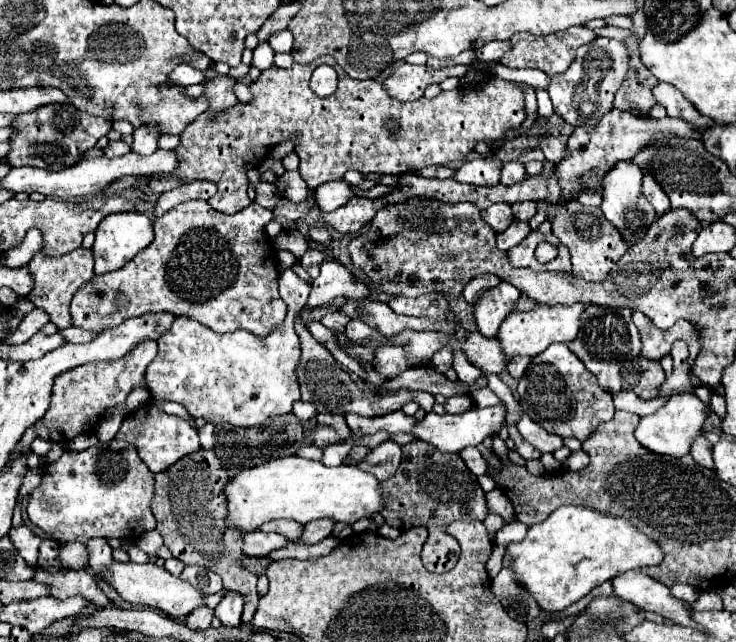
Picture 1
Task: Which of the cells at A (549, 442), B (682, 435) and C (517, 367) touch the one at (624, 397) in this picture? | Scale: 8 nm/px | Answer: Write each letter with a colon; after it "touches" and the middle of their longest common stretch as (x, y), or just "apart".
A: apart
B: touches (656, 410)
C: apart

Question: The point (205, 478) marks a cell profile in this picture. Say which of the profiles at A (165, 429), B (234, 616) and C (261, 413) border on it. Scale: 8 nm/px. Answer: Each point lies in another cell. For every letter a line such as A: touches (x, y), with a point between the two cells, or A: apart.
A: touches (177, 460)
B: touches (242, 601)
C: apart

